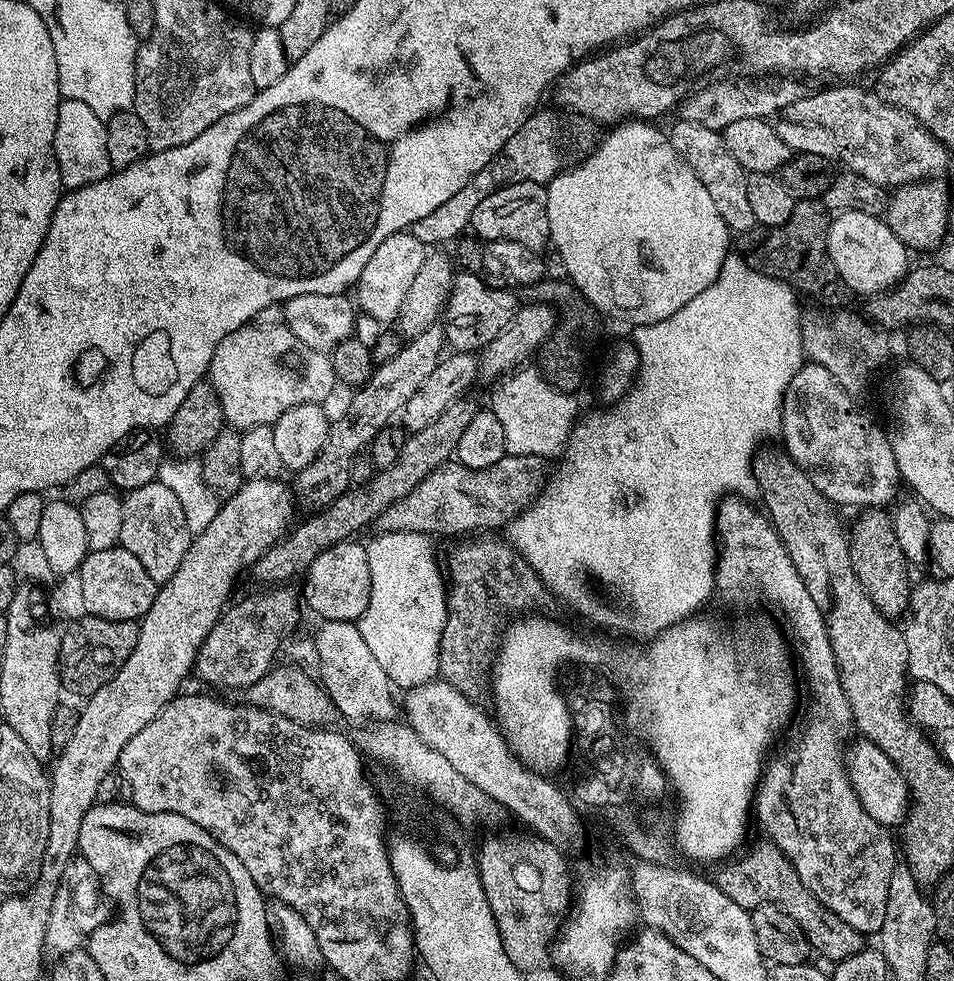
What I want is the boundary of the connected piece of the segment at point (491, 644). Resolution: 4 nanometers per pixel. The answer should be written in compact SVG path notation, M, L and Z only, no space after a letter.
M492 536L461 539L448 556L448 568L446 564L448 617L442 630L438 676L473 702L489 695L494 649L510 617L535 613L550 596L530 562L507 539L495 540Z

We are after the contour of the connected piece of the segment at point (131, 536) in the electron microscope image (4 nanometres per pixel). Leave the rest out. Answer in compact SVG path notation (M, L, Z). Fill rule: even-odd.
M159 482L135 488L123 497L123 502L119 547L130 550L130 554L134 554L138 562L142 562L146 574L150 574L150 578L154 578L158 586L165 584L174 570L182 566L182 558L186 558L186 550L192 545L193 533L186 526L182 502L178 502L178 497L174 490L170 490L170 486Z

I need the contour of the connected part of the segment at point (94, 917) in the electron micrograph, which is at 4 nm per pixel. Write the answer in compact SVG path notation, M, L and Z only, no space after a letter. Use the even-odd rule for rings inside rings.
M82 858L68 861L59 876L50 918L47 919L44 952L49 959L59 960L68 953L79 951L94 930L107 923L108 914L98 910L100 900L102 901L102 889L93 868Z

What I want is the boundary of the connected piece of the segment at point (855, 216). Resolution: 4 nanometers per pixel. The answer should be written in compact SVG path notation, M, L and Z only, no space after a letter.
M841 212L831 217L828 253L849 293L861 292L867 298L895 288L910 271L910 249L890 230L887 219L865 212Z

